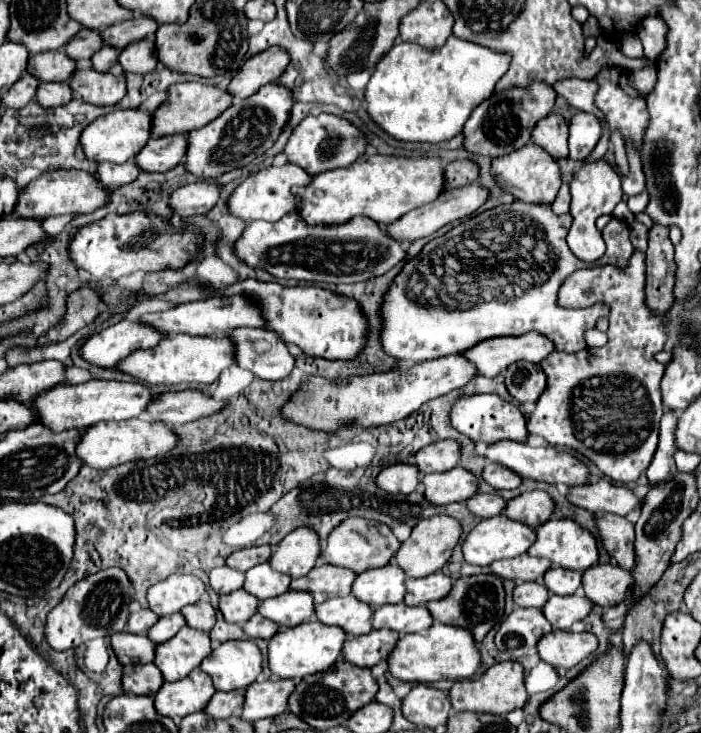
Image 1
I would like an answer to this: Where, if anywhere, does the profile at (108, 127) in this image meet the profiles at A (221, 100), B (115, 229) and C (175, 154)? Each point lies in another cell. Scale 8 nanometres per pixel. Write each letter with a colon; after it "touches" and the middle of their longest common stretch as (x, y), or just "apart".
A: touches (151, 124)
B: apart
C: touches (141, 147)

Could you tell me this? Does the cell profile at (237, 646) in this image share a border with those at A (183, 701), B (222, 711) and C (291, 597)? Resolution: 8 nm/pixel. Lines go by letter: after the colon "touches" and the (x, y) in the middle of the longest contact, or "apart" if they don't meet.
A: touches (208, 677)
B: touches (230, 690)
C: apart

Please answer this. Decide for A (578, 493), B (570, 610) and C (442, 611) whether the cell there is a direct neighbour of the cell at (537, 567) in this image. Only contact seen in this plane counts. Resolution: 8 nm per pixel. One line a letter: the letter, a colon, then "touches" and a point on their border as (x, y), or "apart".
A: apart
B: apart
C: touches (494, 573)

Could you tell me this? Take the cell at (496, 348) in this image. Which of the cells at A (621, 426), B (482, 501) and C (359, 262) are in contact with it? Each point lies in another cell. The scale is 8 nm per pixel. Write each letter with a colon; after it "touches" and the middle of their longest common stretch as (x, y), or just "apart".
A: touches (546, 356)
B: apart
C: apart

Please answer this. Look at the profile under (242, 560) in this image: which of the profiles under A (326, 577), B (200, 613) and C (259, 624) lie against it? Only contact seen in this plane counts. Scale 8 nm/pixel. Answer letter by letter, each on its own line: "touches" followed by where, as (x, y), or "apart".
A: apart
B: apart
C: apart

